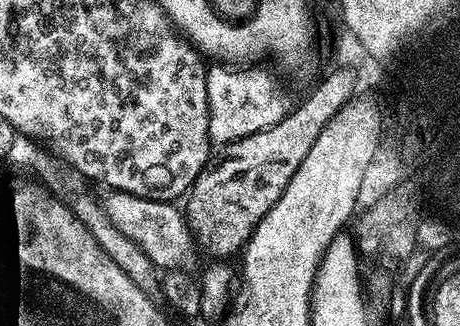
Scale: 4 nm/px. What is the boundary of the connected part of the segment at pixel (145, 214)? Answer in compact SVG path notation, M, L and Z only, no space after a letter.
M112 191L103 205L111 223L133 240L160 270L185 270L193 262L196 245L182 209L173 202L143 199L128 192Z

